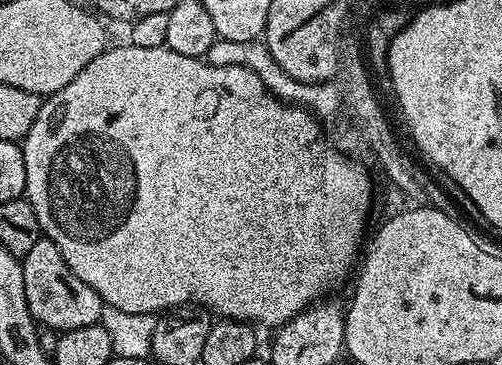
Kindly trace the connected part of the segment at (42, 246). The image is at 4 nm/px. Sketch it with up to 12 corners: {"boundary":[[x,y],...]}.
{"boundary":[[44,238],[21,265],[38,325],[100,321],[101,295]]}

